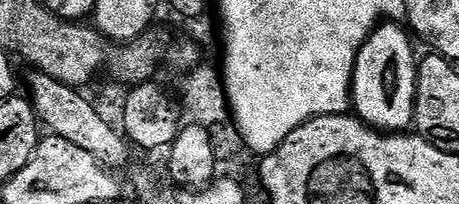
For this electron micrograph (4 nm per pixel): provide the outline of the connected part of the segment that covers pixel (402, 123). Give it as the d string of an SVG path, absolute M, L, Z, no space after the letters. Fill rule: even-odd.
M385 22L374 28L355 62L352 107L360 119L378 130L405 130L413 124L419 56L413 53L410 33L401 27L397 22Z

